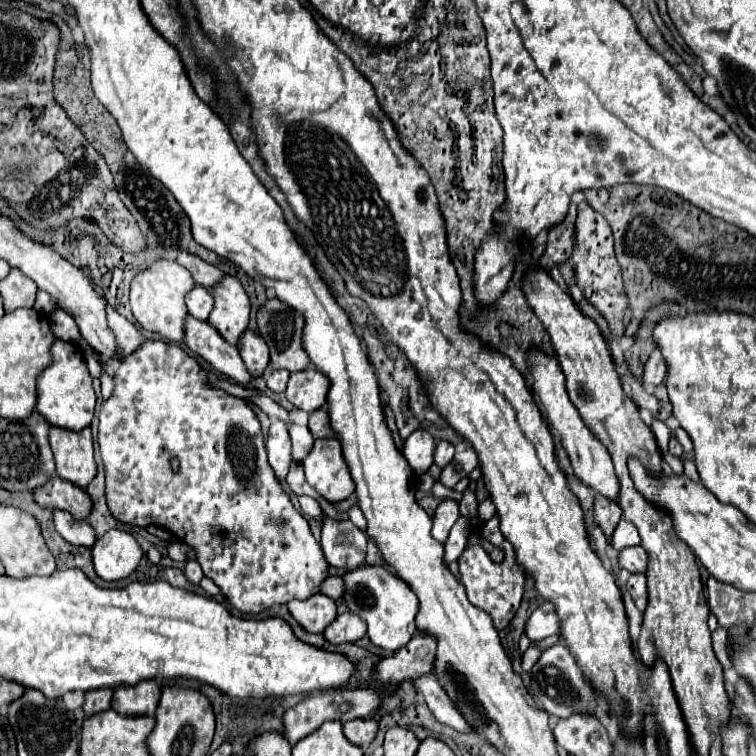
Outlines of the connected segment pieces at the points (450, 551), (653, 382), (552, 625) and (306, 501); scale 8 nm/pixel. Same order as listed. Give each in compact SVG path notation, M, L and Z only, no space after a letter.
M459 518L455 522L455 526L451 528L451 534L449 534L447 542L445 542L443 562L451 564L451 562L455 562L461 556L465 544L467 544L467 534L469 534L469 520L467 518Z
M653 350L651 358L645 364L645 376L643 376L643 384L647 388L659 386L667 376L667 362L663 358L663 354L659 350Z
M537 608L527 624L525 624L525 636L531 642L539 642L541 638L553 636L553 634L561 634L559 628L559 618L555 616L555 610L545 610L545 608Z
M299 496L299 504L301 504L301 510L309 516L315 516L315 518L321 518L323 516L323 510L321 506L317 504L317 500L313 500L311 496Z

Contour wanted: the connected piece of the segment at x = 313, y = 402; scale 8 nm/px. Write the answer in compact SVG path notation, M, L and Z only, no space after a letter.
M311 366L303 372L291 374L285 396L295 408L301 408L311 414L323 408L327 392L329 392L329 380Z

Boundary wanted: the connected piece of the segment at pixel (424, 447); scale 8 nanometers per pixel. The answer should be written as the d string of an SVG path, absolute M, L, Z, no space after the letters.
M417 430L405 440L403 456L417 476L425 474L431 468L435 446L437 446L435 438L425 430Z

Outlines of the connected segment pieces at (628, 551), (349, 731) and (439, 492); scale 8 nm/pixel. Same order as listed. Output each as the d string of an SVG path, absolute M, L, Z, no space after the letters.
M641 546L625 548L619 552L619 564L631 574L645 574L647 572L647 552Z
M359 718L343 724L345 738L355 746L369 746L377 734L377 720L373 718Z
M437 479L433 485L431 493L438 498L451 498L459 503L462 499L462 493L456 493L451 489L446 488L441 484L440 480Z

